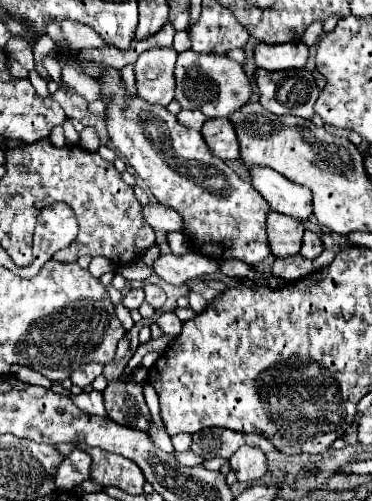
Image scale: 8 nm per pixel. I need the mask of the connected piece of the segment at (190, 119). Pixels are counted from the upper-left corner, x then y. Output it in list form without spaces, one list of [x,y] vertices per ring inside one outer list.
[[[185,109],[177,115],[177,119],[193,129],[201,129],[201,125],[207,121],[207,117],[201,111],[185,111]]]

